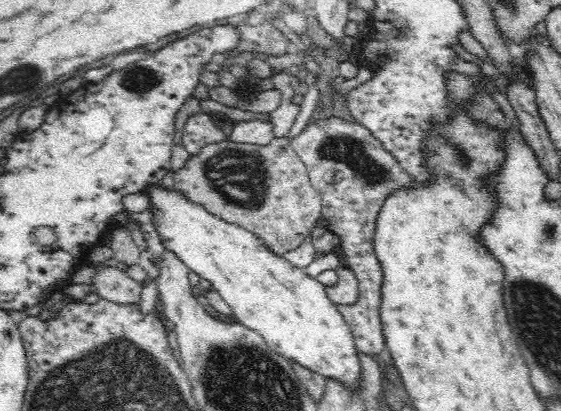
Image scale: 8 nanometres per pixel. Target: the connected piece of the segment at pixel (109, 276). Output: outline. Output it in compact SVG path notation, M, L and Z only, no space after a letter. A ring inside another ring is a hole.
M98 266L91 284L97 298L104 298L120 305L139 304L142 299L144 286L119 268Z

